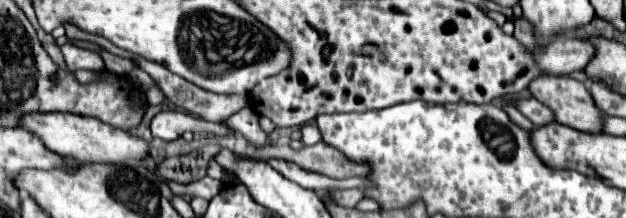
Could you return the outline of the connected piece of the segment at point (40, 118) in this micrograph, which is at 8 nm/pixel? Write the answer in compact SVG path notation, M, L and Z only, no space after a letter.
M28 113L28 117L20 117L20 127L36 133L48 149L60 153L62 157L76 159L82 163L122 163L126 159L142 161L144 153L148 153L150 145L140 137L134 137L122 129L114 129L94 117L82 117L74 113Z

